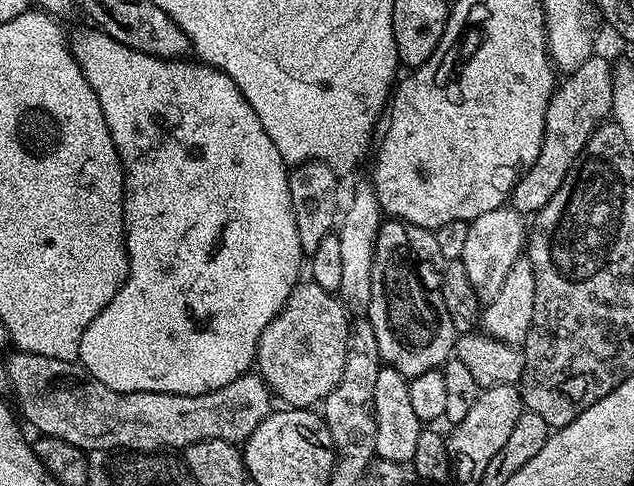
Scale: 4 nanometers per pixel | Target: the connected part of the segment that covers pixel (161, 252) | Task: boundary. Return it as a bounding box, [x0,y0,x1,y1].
[69,25,305,395]

